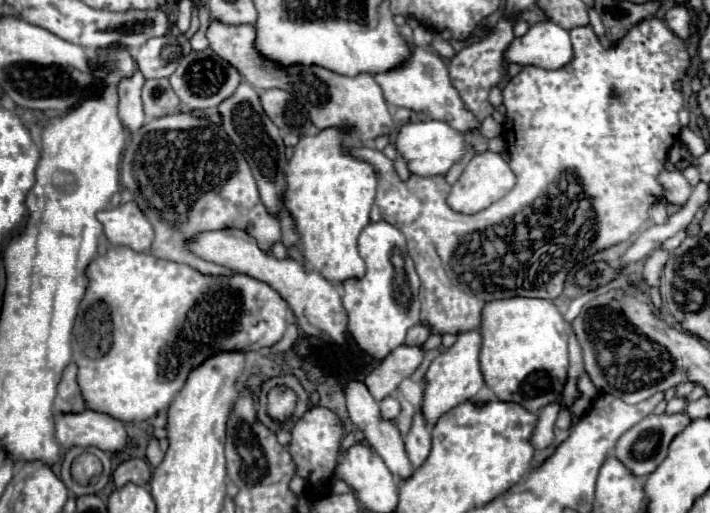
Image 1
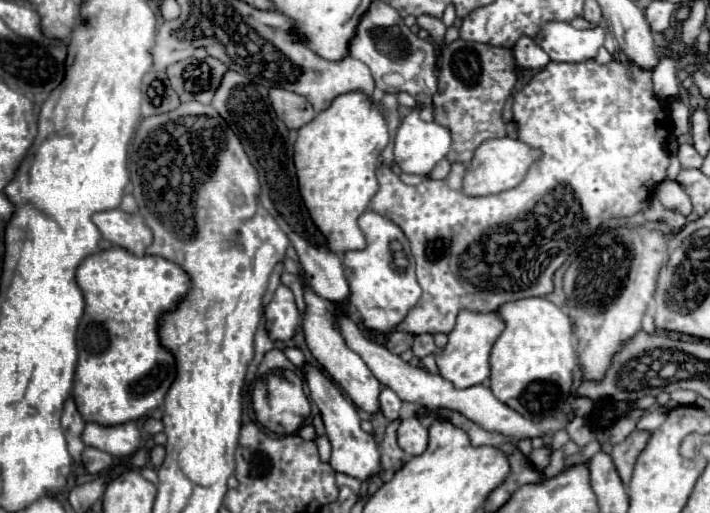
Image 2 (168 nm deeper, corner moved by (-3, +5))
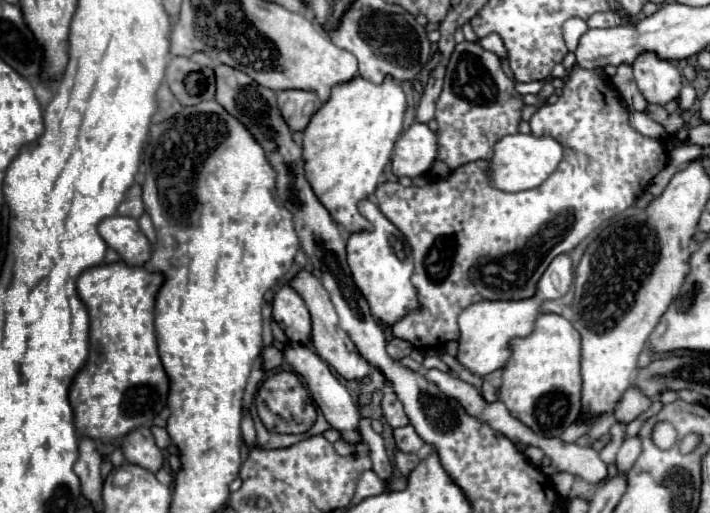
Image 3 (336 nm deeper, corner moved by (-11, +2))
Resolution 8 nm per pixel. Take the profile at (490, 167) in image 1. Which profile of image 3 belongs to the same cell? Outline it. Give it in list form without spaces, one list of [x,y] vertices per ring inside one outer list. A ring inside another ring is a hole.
[[[511,134],[507,138],[501,138],[493,146],[493,158],[489,160],[489,184],[503,190],[503,192],[521,192],[539,186],[547,180],[547,176],[557,168],[563,156],[563,146],[549,138],[549,136],[533,136],[533,134]]]

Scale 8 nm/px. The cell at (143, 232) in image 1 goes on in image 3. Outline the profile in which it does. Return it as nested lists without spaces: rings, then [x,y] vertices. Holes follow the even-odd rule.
[[[111,216],[99,224],[99,234],[109,248],[117,250],[123,262],[131,266],[143,266],[151,256],[151,242],[139,230],[135,218]]]

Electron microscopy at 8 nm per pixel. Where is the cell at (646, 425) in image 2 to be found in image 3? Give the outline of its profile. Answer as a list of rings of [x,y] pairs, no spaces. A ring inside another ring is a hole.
[[[639,436],[627,438],[627,440],[621,444],[621,448],[619,448],[617,470],[629,470],[639,454],[641,454],[641,438],[639,438]]]

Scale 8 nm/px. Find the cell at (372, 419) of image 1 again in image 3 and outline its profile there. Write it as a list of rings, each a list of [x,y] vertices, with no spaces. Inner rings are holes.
[[[299,272],[293,280],[291,280],[291,286],[299,292],[299,296],[303,296],[309,312],[311,312],[311,324],[313,324],[313,332],[311,332],[311,340],[313,340],[313,346],[315,346],[315,352],[329,364],[335,368],[335,372],[339,376],[343,376],[345,380],[357,380],[361,382],[363,378],[369,378],[371,376],[371,364],[361,358],[361,354],[357,352],[355,344],[351,342],[349,334],[339,326],[339,318],[337,318],[337,312],[331,304],[331,298],[327,294],[327,290],[323,288],[323,284],[309,272]]]

